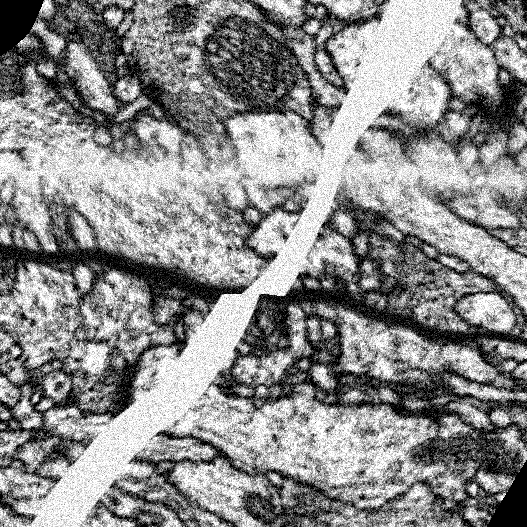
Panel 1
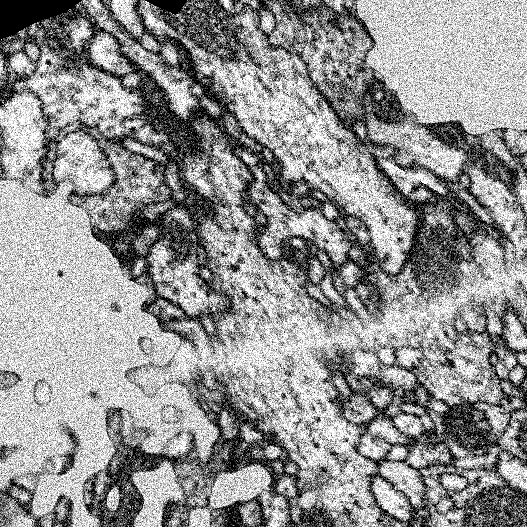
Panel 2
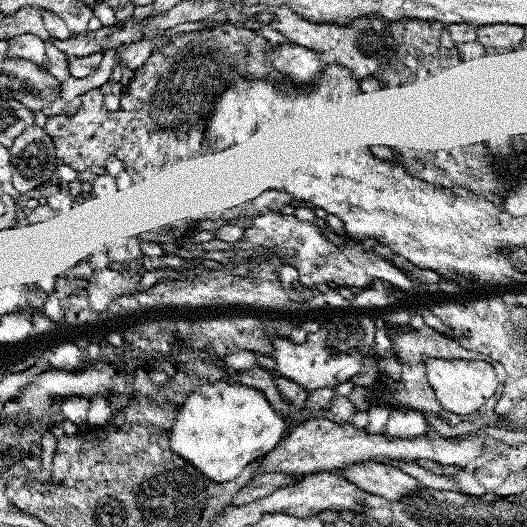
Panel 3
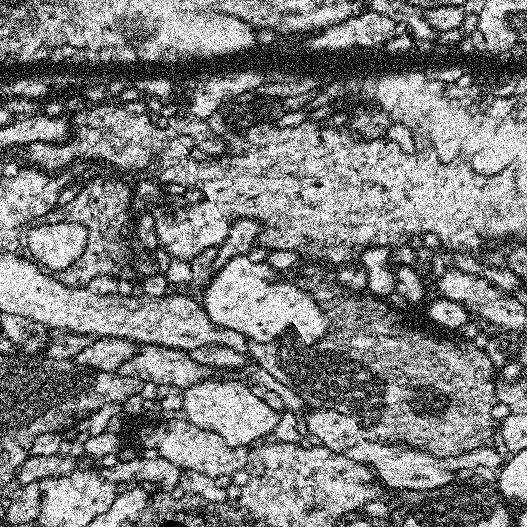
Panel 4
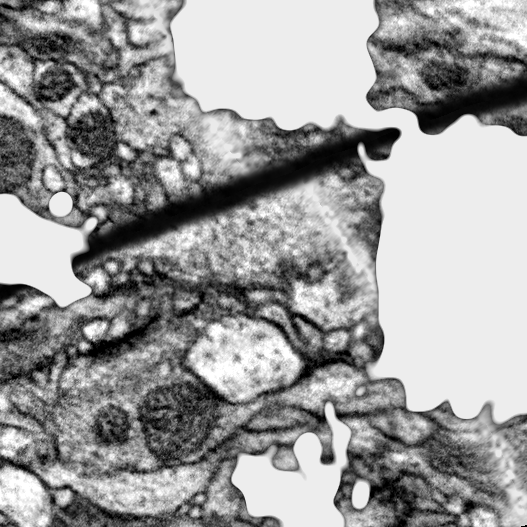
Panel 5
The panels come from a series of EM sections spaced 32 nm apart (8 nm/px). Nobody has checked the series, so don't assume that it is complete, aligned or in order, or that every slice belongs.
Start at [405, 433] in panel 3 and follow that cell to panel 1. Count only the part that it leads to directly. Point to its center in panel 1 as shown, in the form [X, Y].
[453, 263]

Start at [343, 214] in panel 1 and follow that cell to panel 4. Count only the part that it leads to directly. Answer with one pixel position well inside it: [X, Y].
[176, 271]

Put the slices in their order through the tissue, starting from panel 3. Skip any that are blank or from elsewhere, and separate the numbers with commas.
3, 5, 2, 4, 1

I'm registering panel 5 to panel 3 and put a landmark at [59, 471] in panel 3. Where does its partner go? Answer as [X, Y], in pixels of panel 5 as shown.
[65, 382]

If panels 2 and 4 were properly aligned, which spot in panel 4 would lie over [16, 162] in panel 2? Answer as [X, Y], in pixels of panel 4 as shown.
[23, 297]

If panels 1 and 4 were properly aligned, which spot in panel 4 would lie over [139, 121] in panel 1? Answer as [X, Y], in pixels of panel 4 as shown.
[414, 284]

